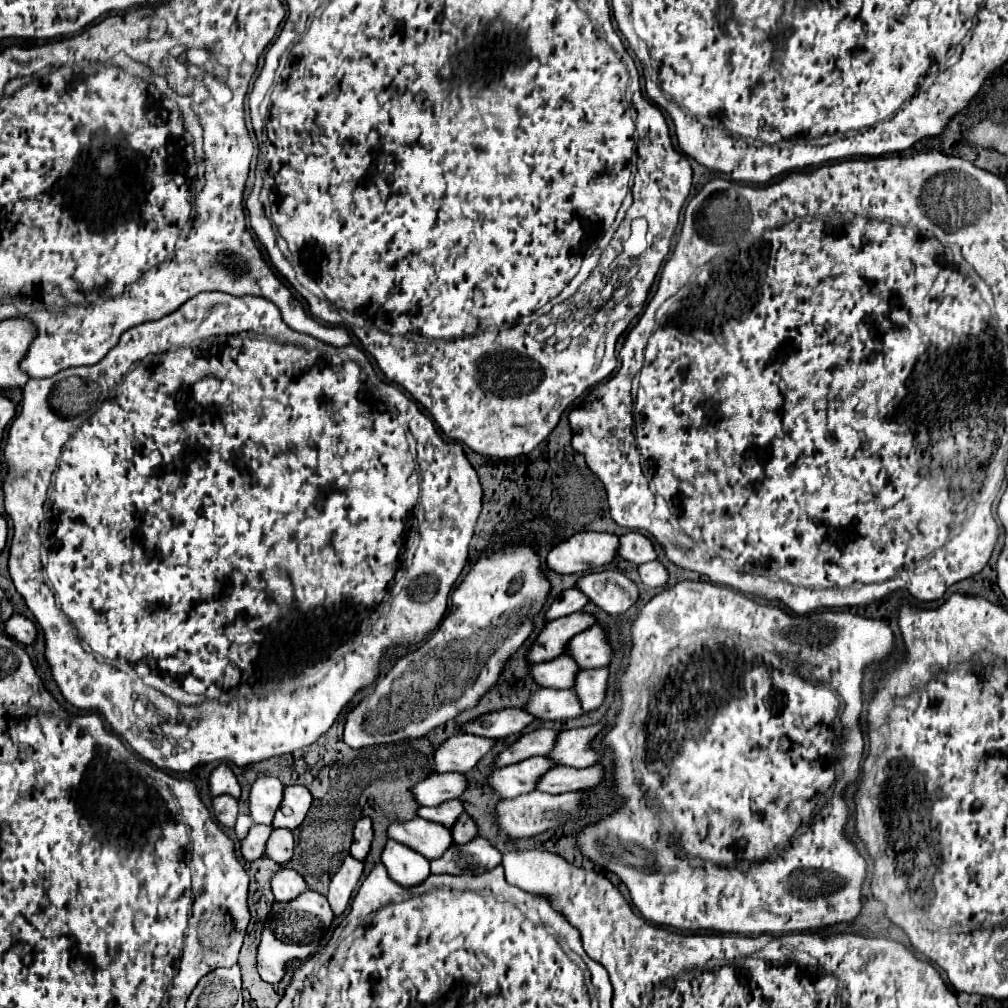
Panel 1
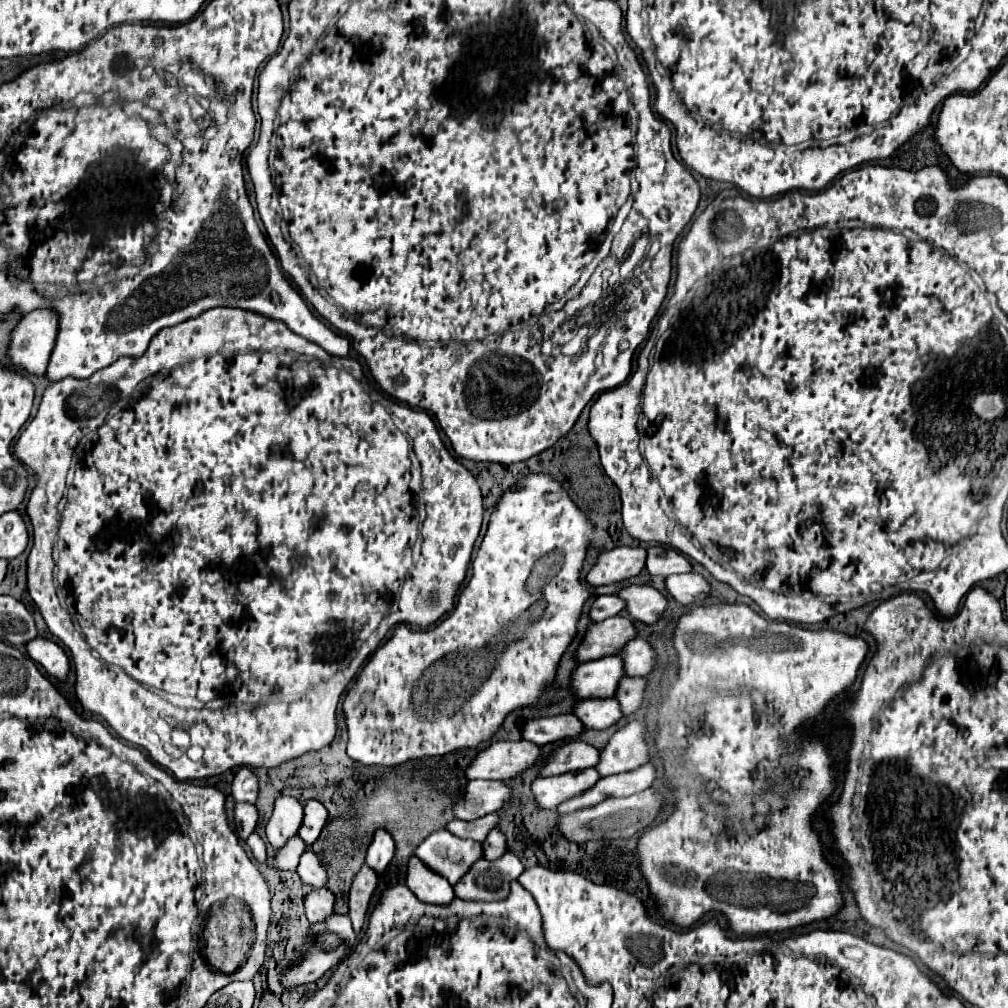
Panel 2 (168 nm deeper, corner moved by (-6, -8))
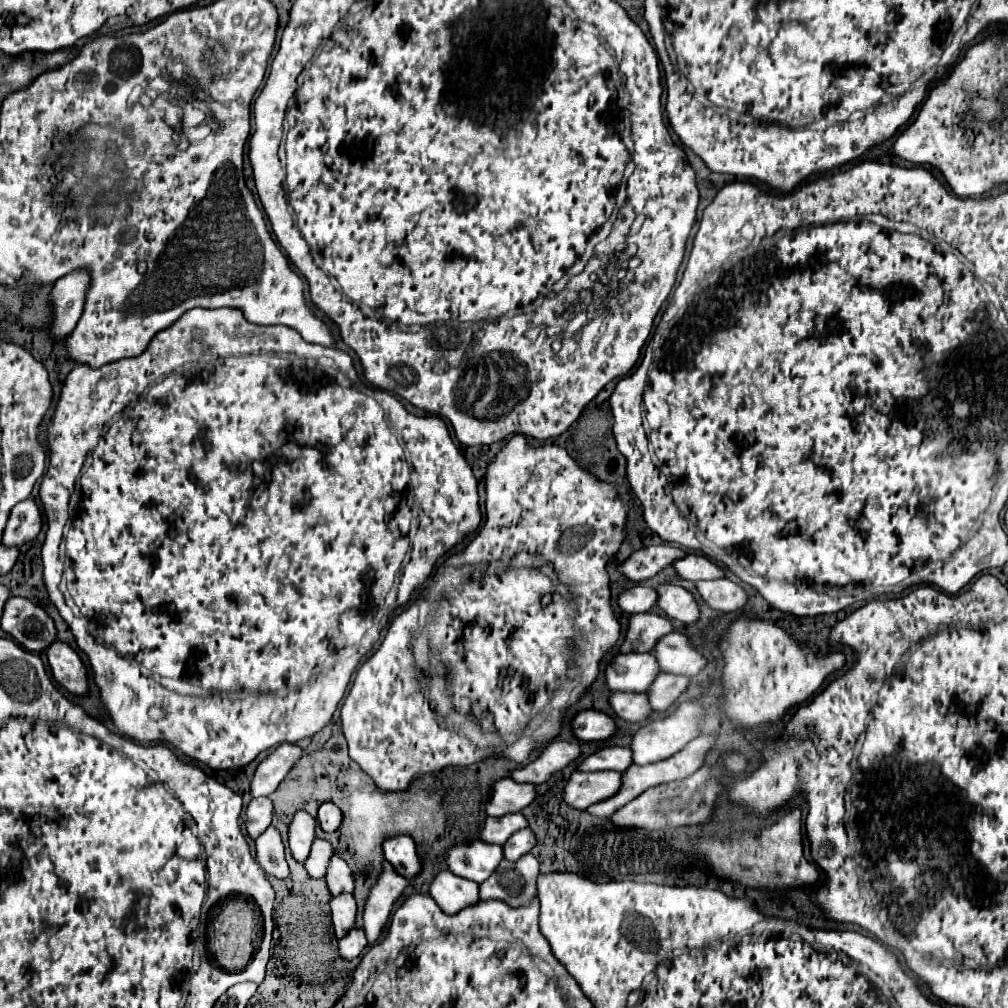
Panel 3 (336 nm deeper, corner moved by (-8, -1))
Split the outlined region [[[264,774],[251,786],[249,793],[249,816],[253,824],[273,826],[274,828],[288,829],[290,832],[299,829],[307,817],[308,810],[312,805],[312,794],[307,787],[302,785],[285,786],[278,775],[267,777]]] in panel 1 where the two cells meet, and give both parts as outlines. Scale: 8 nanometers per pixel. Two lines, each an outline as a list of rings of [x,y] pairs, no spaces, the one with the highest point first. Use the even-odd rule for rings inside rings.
[[[275,774],[275,777],[267,777],[267,775],[259,777],[251,786],[248,799],[249,816],[251,816],[253,824],[273,826],[274,816],[284,800],[285,784],[279,780],[278,775]]]
[[[285,786],[284,800],[274,816],[273,827],[288,829],[290,832],[299,829],[307,817],[312,800],[312,794],[307,787]]]

